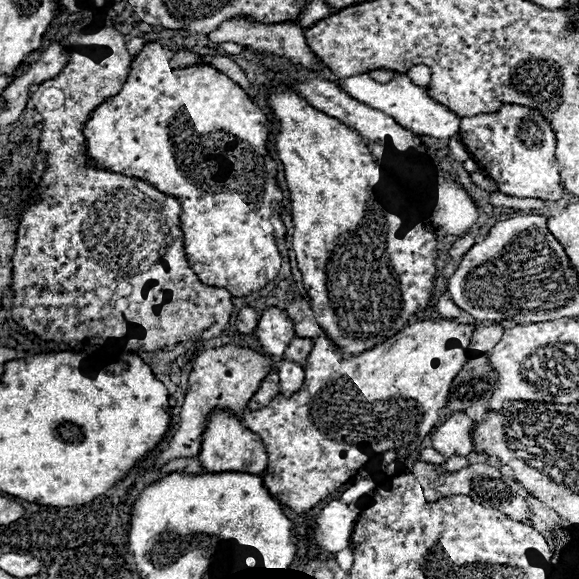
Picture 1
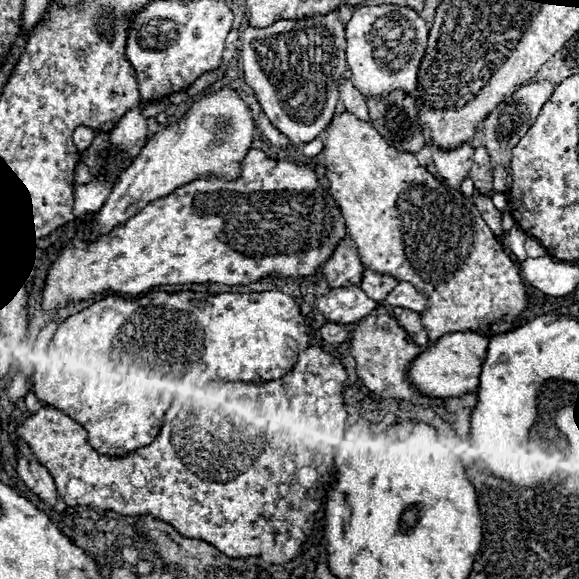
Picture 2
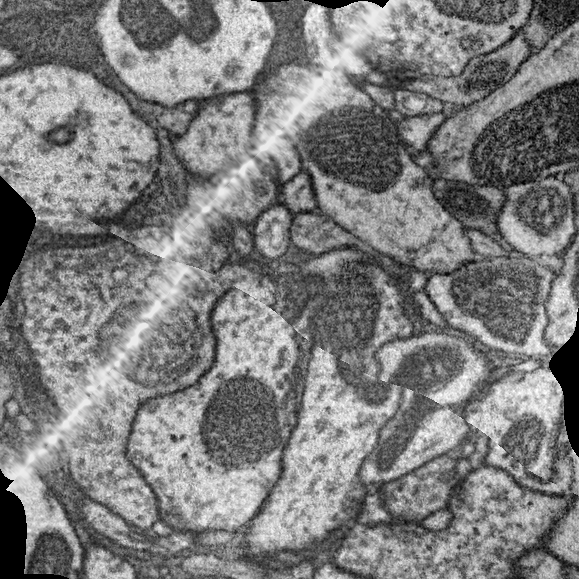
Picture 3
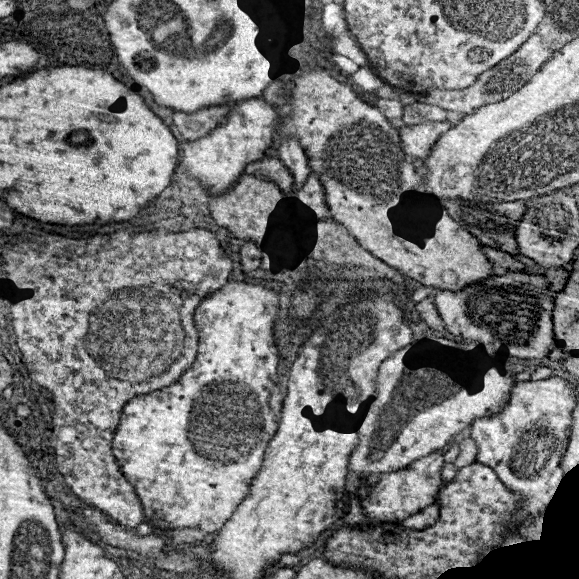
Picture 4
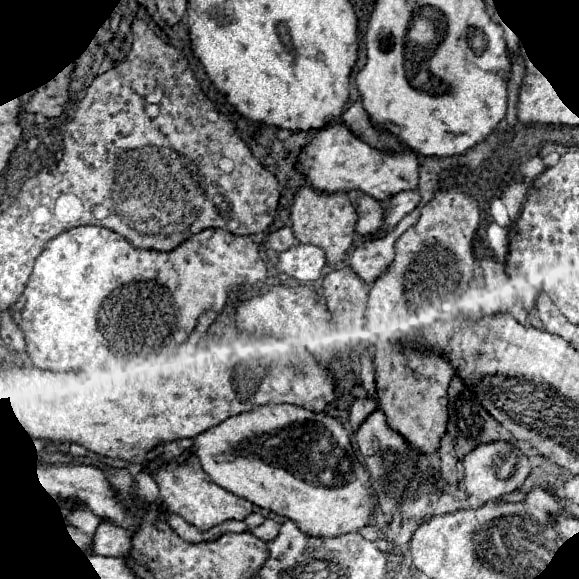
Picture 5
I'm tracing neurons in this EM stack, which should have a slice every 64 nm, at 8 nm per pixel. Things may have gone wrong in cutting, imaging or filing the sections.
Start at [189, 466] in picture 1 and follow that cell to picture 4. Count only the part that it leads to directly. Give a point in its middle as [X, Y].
[197, 126]

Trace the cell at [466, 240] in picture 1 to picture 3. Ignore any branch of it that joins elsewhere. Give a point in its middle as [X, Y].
[427, 308]

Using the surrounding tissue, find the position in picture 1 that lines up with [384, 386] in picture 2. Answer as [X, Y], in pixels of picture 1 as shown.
[200, 376]

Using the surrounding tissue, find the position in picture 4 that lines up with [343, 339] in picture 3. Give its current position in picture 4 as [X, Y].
[351, 350]

